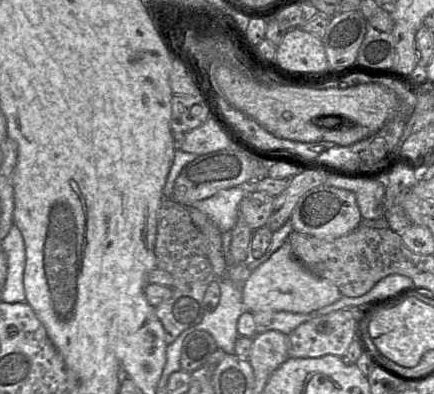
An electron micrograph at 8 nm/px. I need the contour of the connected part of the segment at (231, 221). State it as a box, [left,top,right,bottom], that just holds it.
[189,185,252,233]

